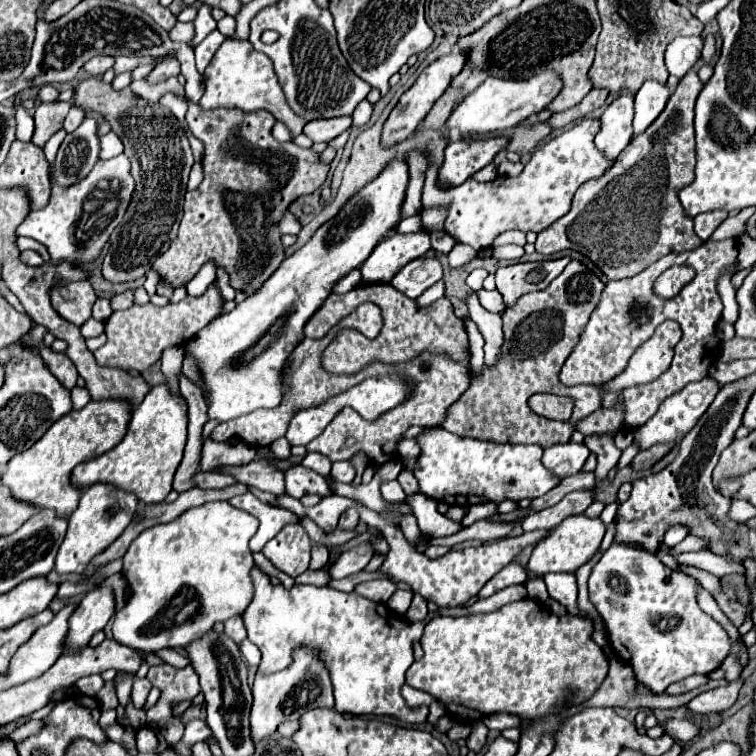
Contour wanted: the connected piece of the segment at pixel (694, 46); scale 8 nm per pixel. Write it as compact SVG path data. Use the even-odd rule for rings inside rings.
M677 37L667 45L665 51L665 67L669 75L683 77L701 57L703 37Z

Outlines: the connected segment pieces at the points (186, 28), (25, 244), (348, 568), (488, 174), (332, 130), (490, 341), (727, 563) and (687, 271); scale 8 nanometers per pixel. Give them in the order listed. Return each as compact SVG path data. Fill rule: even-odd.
M175 23L175 27L169 31L169 37L173 41L183 41L183 43L191 41L193 39L191 35L193 35L193 25L191 23Z
M19 237L19 239L17 239L17 245L19 245L19 249L21 249L21 251L25 251L25 249L33 249L33 251L37 251L37 253L43 257L43 261L49 261L49 253L47 253L45 245L37 243L35 239L29 239L29 237Z
M357 545L345 551L329 571L331 579L343 579L347 575L359 573L371 561L371 557L373 557L373 549L369 545Z
M491 162L489 165L478 171L473 178L479 182L488 182L494 180L497 176L497 165Z
M333 117L333 119L319 119L309 121L305 125L305 135L309 135L315 143L321 141L333 141L337 135L341 135L347 127L351 127L351 117Z
M473 293L467 301L469 317L475 321L483 339L485 339L485 365L491 367L497 363L503 345L502 313L489 313L479 305L477 295Z
M695 551L695 553L683 553L677 557L677 563L679 565L689 565L689 567L697 567L697 569L703 569L715 577L725 577L729 575L731 571L733 573L743 573L745 567L735 563L733 559L727 559L727 557L719 557L719 555L713 555L711 551Z
M671 267L655 281L655 293L664 299L670 299L680 292L681 287L685 287L687 281L693 279L693 275L693 267Z

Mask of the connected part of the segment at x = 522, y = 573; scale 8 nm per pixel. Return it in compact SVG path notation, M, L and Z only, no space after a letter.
M513 561L507 567L503 567L493 579L487 581L487 585L479 591L479 597L489 597L489 595L493 595L509 585L521 585L525 581L527 581L527 571Z

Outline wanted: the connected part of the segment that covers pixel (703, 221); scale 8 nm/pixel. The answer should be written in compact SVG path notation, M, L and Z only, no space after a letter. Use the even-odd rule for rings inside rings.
M709 211L709 213L701 213L701 215L697 215L693 221L695 221L695 233L703 239L703 241L707 241L711 235L713 235L713 231L727 219L727 211Z

